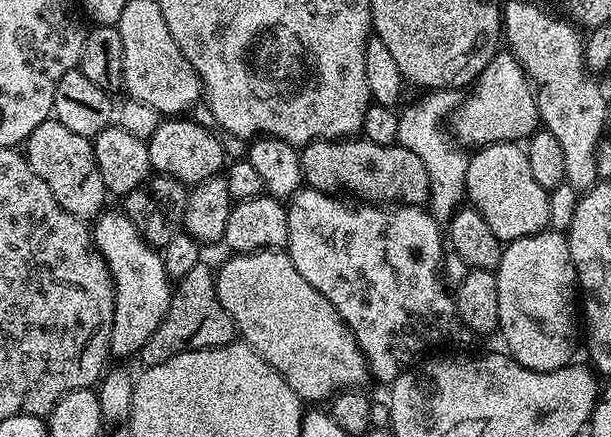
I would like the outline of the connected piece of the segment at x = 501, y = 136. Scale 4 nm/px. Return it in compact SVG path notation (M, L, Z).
M495 54L470 92L467 98L465 96L459 101L457 110L452 114L452 133L463 147L481 148L491 146L493 142L518 142L529 139L539 129L536 88L515 54Z

